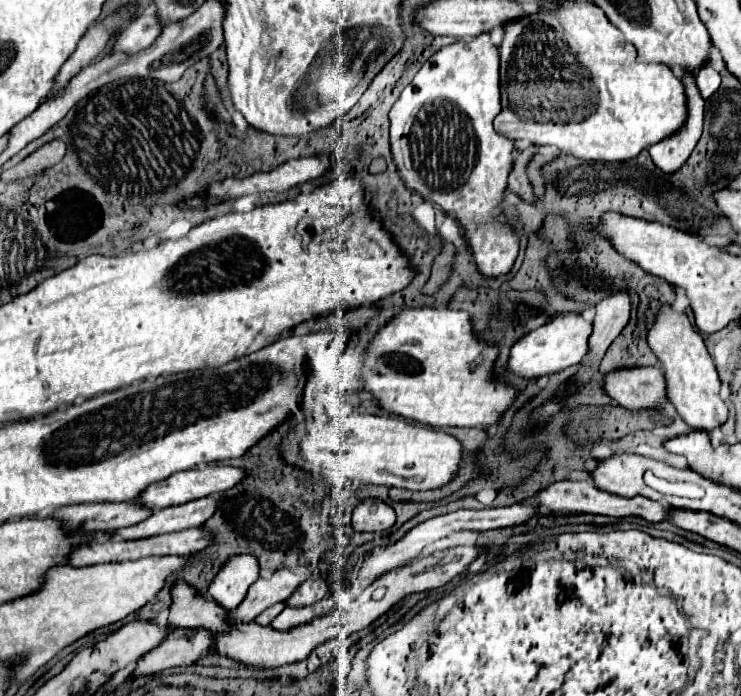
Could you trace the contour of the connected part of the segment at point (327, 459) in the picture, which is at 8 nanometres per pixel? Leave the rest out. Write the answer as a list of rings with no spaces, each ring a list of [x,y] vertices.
[[[353,413],[347,417],[335,415],[315,415],[313,421],[307,423],[307,433],[301,441],[301,455],[309,461],[309,465],[327,473],[329,479],[351,479],[357,483],[375,483],[387,487],[399,487],[409,491],[431,491],[453,481],[463,465],[463,447],[459,439],[449,435],[443,429],[435,429],[429,425],[421,425],[417,421],[383,417],[383,415],[361,415]]]

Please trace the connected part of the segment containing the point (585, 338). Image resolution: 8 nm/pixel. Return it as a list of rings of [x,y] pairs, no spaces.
[[[565,313],[557,315],[549,323],[541,325],[539,329],[527,333],[523,339],[519,339],[509,357],[509,371],[523,375],[523,377],[541,377],[541,375],[553,375],[557,371],[563,371],[571,365],[577,365],[583,361],[583,357],[589,351],[589,335],[593,331],[591,321],[587,321],[579,313]]]

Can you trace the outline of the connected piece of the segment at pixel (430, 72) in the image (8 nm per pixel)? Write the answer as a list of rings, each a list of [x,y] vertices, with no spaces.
[[[483,33],[475,39],[461,39],[461,41],[455,41],[447,47],[443,47],[441,51],[437,51],[421,69],[419,73],[415,75],[415,79],[411,81],[411,85],[407,85],[401,93],[401,97],[397,99],[397,103],[391,107],[389,111],[389,145],[391,145],[391,155],[393,155],[393,161],[397,165],[397,171],[405,183],[407,189],[411,189],[413,193],[417,193],[419,197],[423,199],[431,199],[441,211],[445,213],[451,213],[459,227],[463,229],[463,237],[467,239],[469,243],[469,249],[473,253],[473,261],[477,265],[477,271],[487,277],[487,279],[493,279],[493,277],[501,277],[501,275],[507,275],[517,259],[517,253],[519,253],[519,237],[515,233],[515,229],[511,227],[511,223],[507,221],[505,217],[505,211],[503,211],[503,197],[505,197],[505,191],[507,191],[507,179],[509,179],[509,173],[513,169],[513,149],[515,149],[515,141],[509,139],[509,137],[503,137],[499,133],[495,133],[493,129],[493,119],[501,113],[501,89],[499,89],[499,53],[497,49],[493,47],[493,43],[489,41],[489,35]]]

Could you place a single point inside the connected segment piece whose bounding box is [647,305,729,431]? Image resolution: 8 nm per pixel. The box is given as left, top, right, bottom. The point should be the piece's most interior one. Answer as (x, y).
(693, 385)

